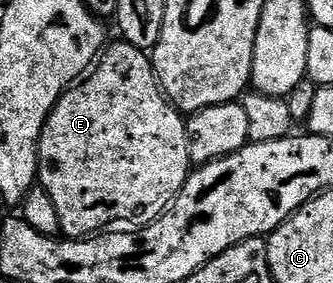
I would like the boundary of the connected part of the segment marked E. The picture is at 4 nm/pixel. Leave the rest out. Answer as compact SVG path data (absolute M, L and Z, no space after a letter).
M131 42L110 46L94 69L61 95L39 137L37 182L57 208L60 231L71 240L98 235L114 222L150 226L174 203L193 169L184 115L167 101L148 51L138 50Z

